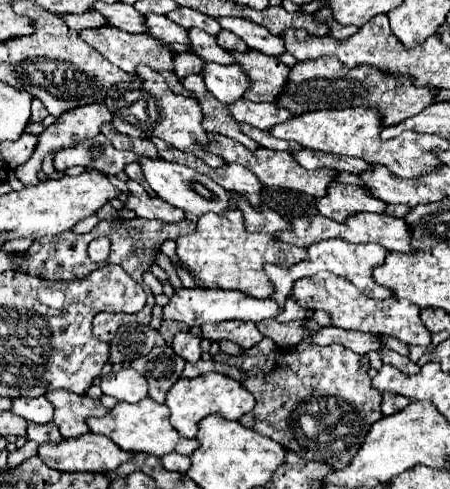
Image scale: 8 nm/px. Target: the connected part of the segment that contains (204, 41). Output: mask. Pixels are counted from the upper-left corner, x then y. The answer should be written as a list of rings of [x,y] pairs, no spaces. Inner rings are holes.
[[[187,30],[189,32],[189,52],[199,56],[201,60],[217,62],[217,64],[233,64],[235,60],[227,50],[223,50],[217,42],[215,36],[203,32],[203,30]]]

